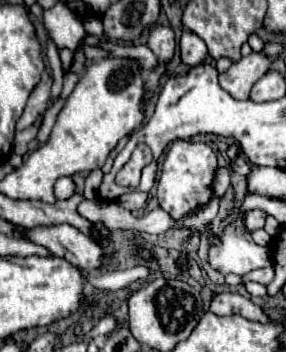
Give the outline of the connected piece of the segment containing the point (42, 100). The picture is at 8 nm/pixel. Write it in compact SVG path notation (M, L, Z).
M42 75L42 81L34 89L34 93L28 99L28 105L24 109L24 115L18 119L16 129L26 129L34 125L48 109L48 99L50 99L50 89L52 89L52 75Z

